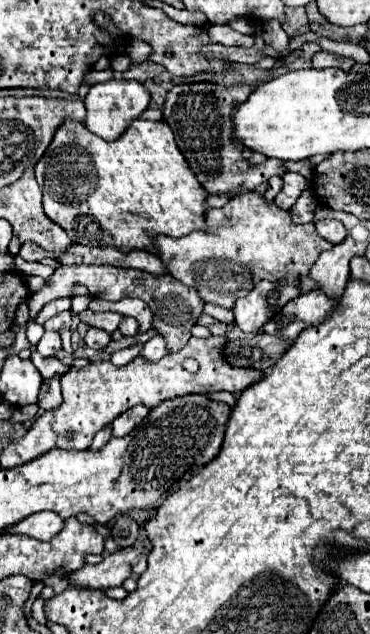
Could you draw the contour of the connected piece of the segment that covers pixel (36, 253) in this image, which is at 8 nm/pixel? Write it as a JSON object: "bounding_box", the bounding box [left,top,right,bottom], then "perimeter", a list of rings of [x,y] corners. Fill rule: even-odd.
{"bounding_box":[18,242,48,262],"perimeter":[[[24,242],[20,246],[20,252],[18,256],[22,256],[24,260],[30,260],[30,262],[36,262],[36,260],[42,260],[48,256],[48,252],[44,252],[38,244],[32,244],[32,242]]]}

